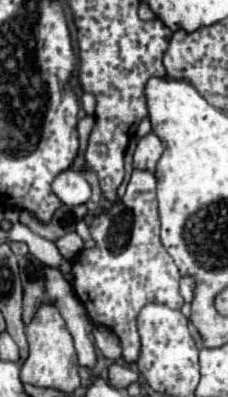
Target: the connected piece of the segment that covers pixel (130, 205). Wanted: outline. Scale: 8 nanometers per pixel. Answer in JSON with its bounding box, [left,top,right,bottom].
[72,170,184,362]

